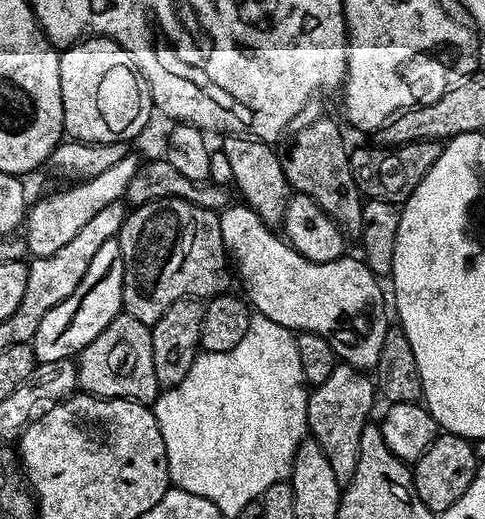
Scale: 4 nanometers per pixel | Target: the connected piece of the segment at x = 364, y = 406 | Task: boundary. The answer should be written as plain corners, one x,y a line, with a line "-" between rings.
338,364
330,377
308,395
308,434
322,448
330,468
334,468
334,476
342,484
348,483
358,468
358,444
362,428
369,425
375,398
378,390
373,379
365,371
345,364

